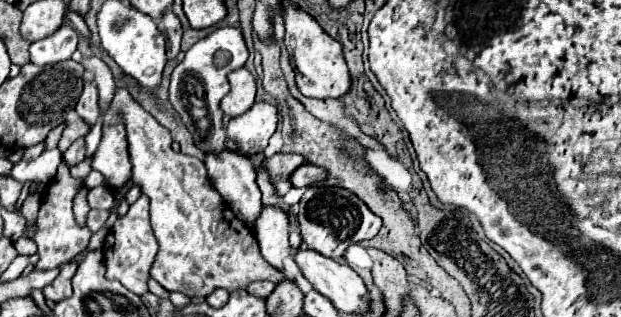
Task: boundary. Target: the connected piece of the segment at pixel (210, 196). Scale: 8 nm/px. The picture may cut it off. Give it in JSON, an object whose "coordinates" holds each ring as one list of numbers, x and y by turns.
{"coordinates":[[116,90,108,112,102,114,100,120,102,120,102,124,116,124,116,122,126,124,130,162,134,166,132,182,138,184,142,188,142,192,150,198,152,230,160,244,160,252,152,266,152,278,162,288,166,288,168,292,182,292,188,298,208,296,216,288,234,292,238,288,246,288,254,280,270,280,274,284,280,284,284,280,296,280,296,284,300,284,302,294,306,294,312,288,312,284,300,272,280,274,278,270,268,266,268,262,260,256,260,250,258,250,256,240,252,238,252,232,232,214,232,210,220,198,220,194,216,194,216,190,210,186,206,170,204,170,204,162,198,158,192,158,192,156,176,154,170,148,170,144,172,144,170,132,164,126,160,126,152,114,142,110,142,106,138,102,134,102,126,90]]}

